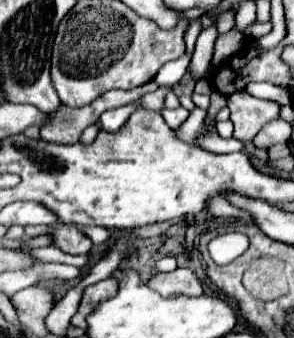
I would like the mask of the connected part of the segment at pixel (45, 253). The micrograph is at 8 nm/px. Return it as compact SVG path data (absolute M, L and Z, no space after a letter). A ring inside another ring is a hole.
M41 247L41 249L31 249L27 251L27 255L35 261L43 261L43 263L67 263L67 265L75 265L75 267L83 267L89 263L89 255L79 255L79 257L73 257L73 255L67 255L63 251L59 251L57 247Z

